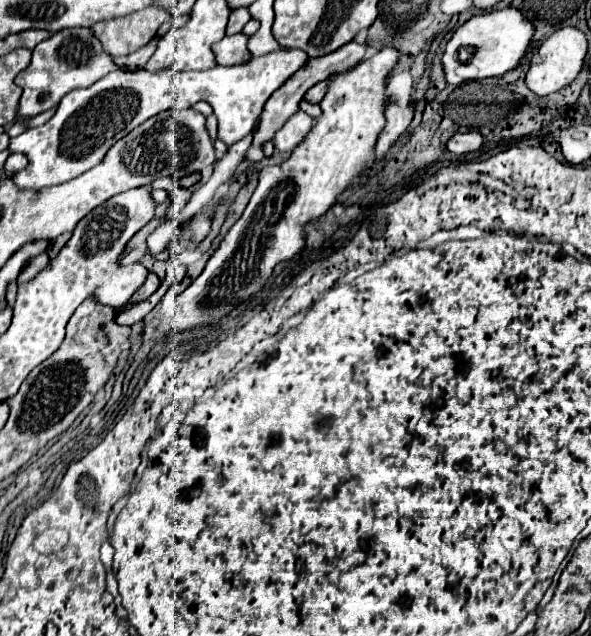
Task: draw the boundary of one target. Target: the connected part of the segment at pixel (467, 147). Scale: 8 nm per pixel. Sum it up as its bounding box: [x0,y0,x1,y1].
[446,130,482,154]

